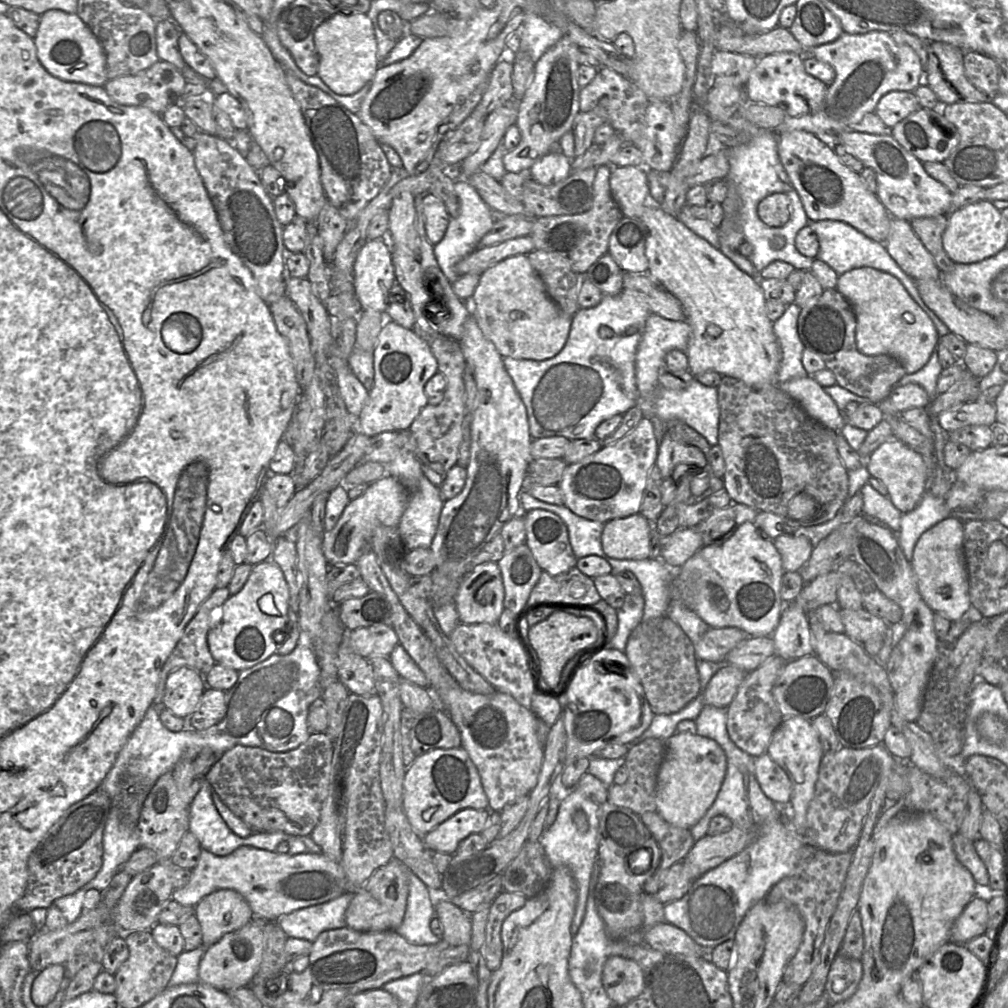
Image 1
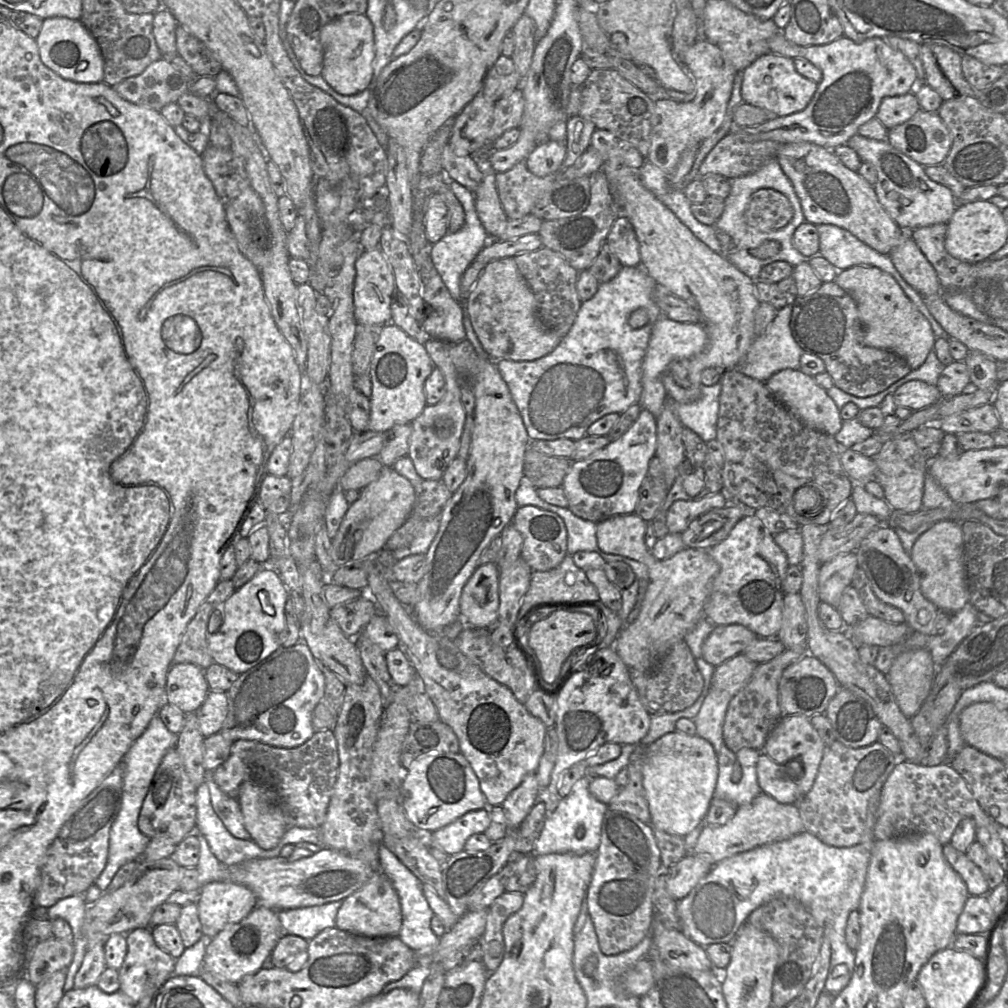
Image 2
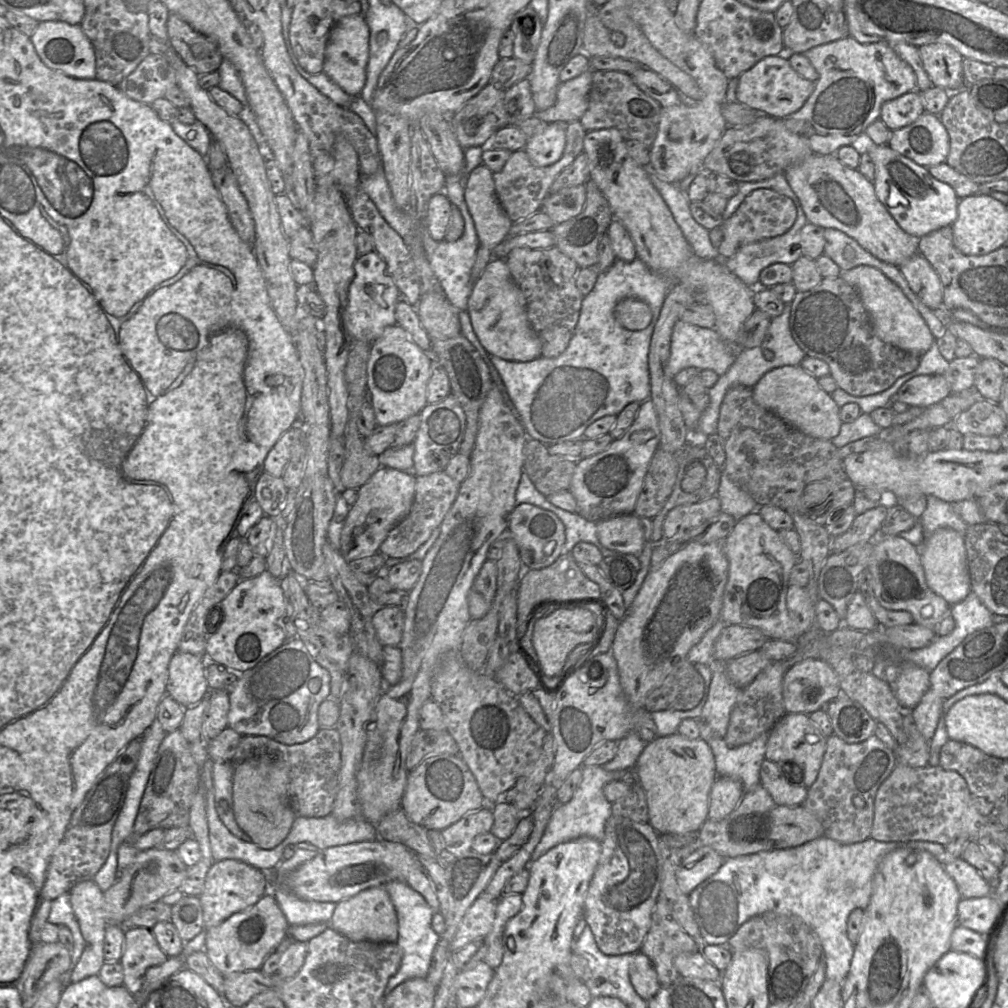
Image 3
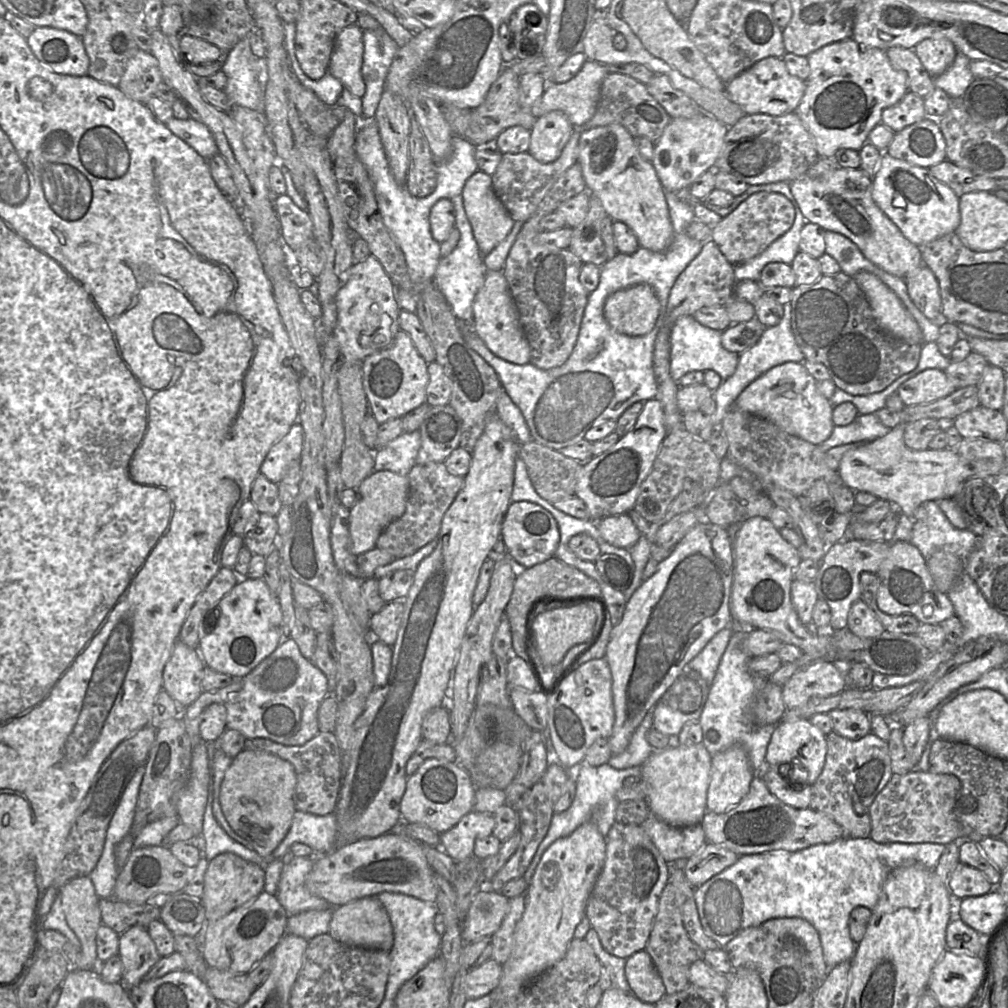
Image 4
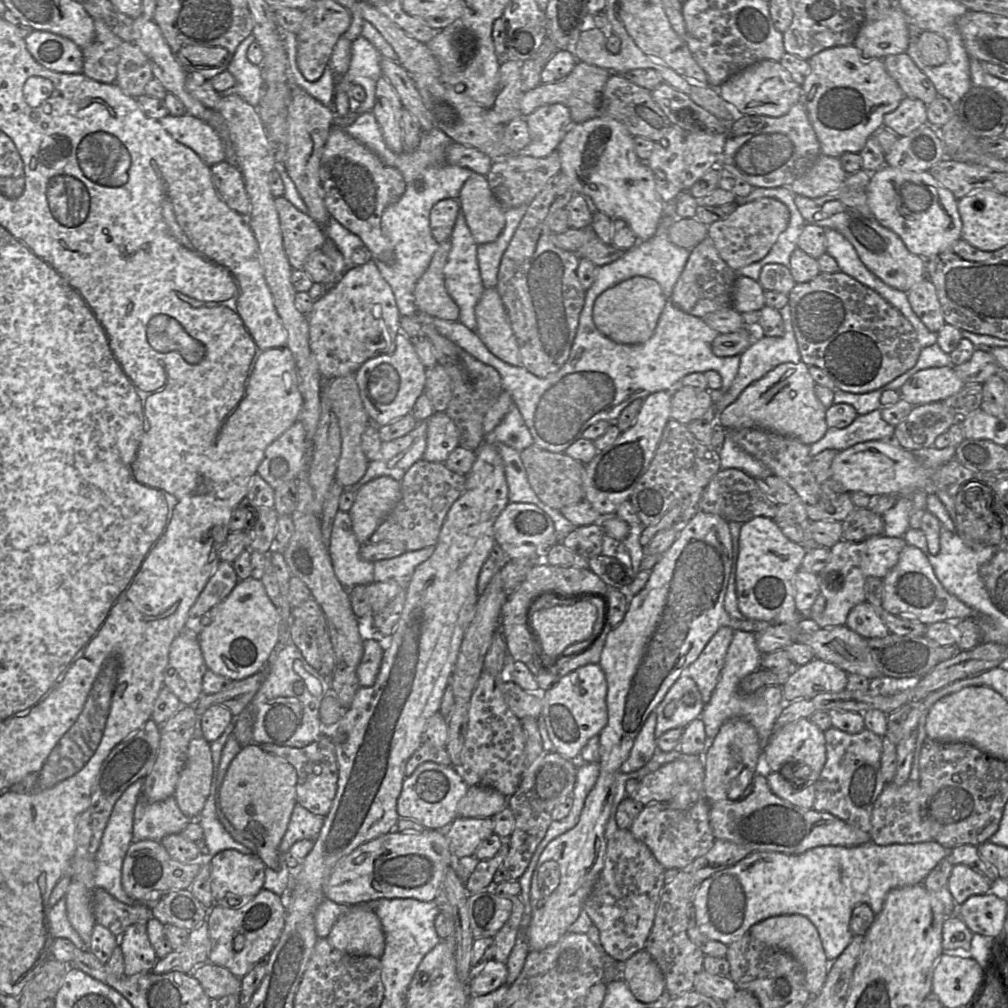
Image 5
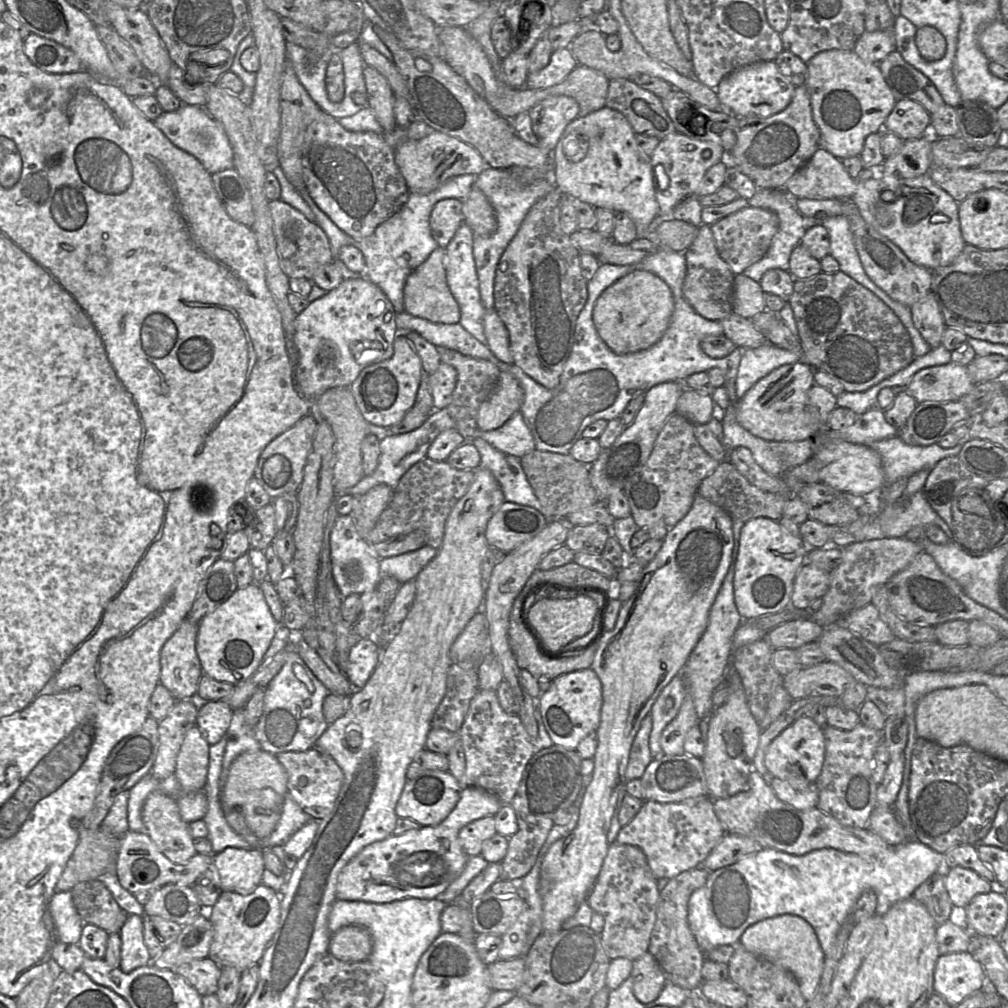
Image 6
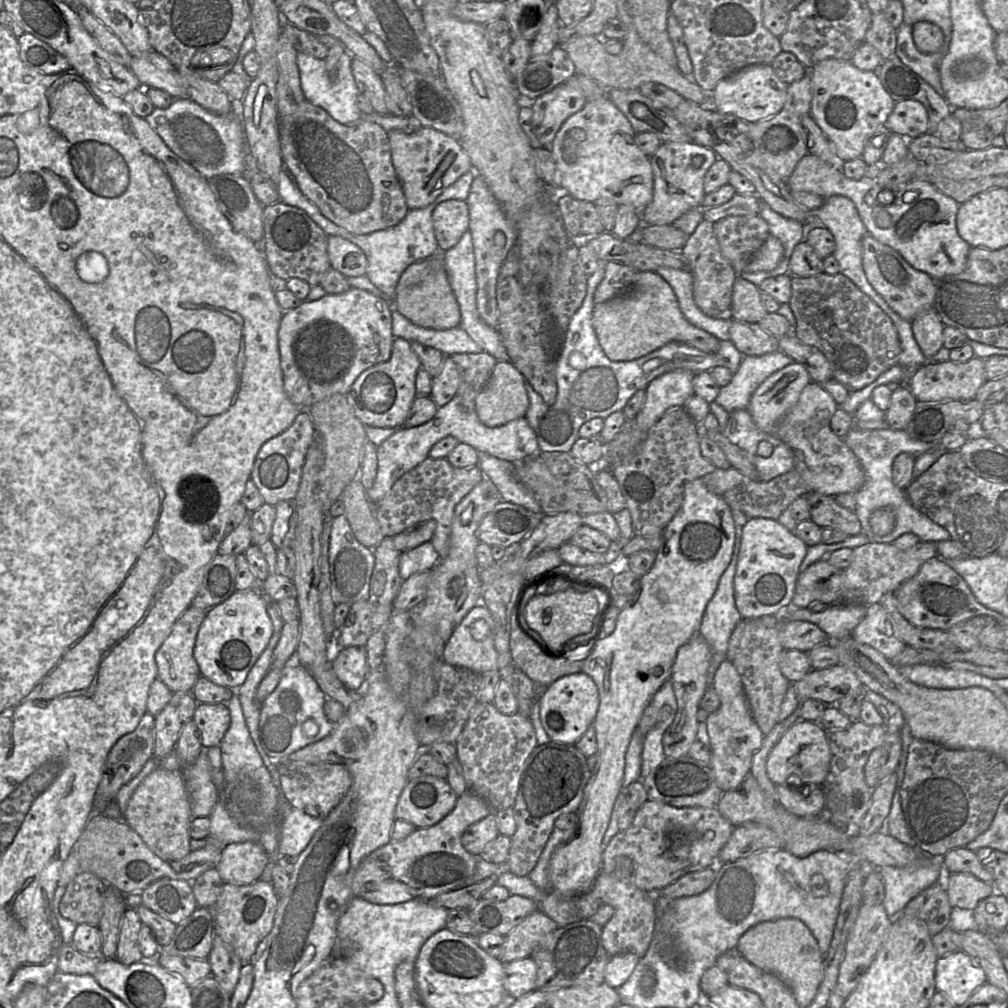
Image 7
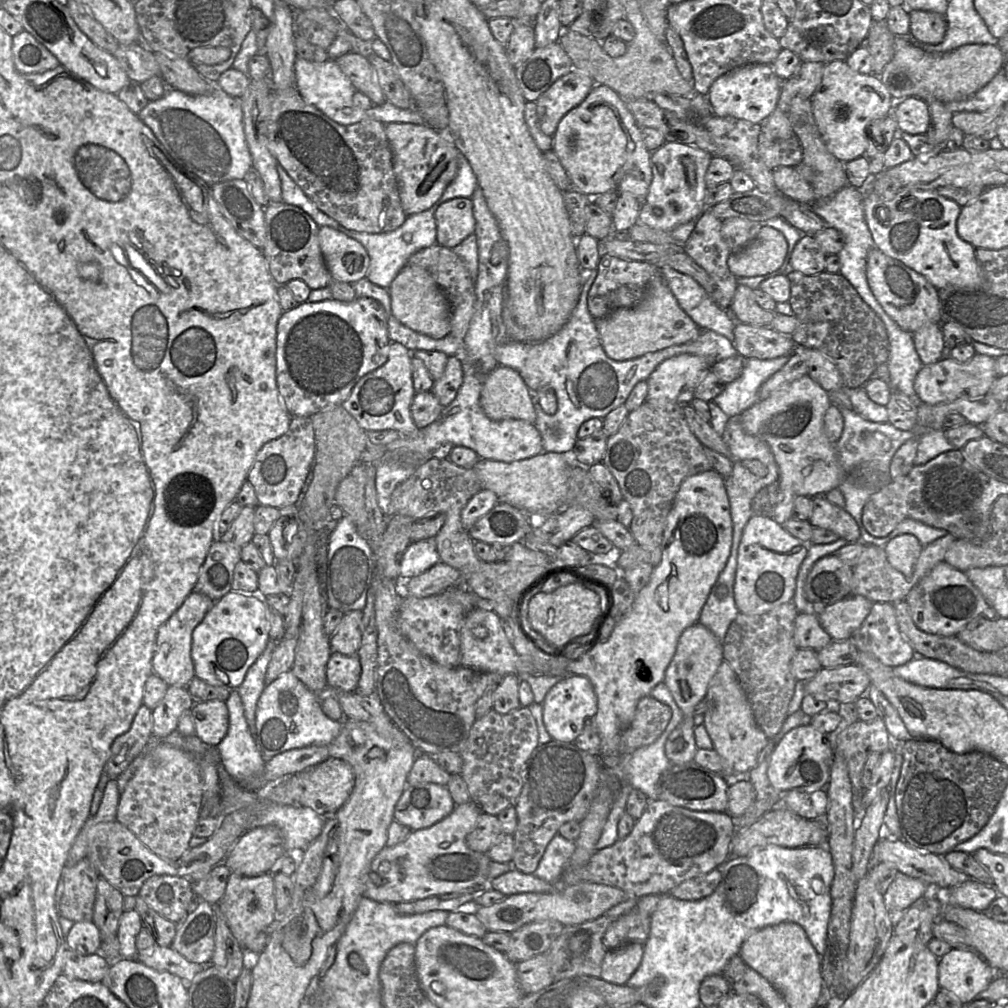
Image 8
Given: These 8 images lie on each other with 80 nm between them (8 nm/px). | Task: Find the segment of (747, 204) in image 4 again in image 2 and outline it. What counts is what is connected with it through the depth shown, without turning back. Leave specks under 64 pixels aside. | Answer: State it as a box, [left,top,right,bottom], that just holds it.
[745,189,793,232]

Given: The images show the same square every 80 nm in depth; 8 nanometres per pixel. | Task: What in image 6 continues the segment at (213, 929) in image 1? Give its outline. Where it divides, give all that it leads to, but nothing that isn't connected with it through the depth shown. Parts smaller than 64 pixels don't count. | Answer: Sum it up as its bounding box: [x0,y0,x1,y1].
[213,848,265,894]

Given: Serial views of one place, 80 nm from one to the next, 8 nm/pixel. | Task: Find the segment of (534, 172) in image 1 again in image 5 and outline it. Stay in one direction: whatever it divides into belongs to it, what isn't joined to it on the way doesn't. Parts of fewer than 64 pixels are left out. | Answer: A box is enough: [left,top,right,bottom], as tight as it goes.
[514,103,573,158]

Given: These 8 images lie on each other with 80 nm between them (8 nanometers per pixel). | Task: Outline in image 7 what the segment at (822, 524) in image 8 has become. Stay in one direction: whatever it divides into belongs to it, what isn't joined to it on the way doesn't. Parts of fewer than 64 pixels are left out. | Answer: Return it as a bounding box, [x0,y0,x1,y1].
[807,492,861,536]

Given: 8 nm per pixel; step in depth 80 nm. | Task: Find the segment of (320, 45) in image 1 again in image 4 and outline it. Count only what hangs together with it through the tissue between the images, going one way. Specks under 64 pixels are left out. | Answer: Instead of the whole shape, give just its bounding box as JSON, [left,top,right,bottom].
[328,23,365,98]

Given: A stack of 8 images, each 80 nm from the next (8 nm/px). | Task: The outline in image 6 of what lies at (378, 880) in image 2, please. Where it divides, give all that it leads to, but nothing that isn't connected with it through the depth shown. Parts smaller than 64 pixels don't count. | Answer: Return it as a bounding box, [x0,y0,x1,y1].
[329,925,372,962]

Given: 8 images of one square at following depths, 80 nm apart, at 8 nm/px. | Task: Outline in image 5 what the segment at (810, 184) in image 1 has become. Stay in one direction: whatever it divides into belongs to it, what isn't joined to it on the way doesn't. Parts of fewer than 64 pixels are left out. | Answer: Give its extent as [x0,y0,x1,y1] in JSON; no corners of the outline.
[794,169,927,292]

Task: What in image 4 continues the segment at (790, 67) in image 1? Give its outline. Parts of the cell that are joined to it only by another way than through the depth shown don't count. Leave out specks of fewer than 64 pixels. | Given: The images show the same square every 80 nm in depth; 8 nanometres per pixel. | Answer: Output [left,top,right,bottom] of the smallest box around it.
[724,57,806,116]

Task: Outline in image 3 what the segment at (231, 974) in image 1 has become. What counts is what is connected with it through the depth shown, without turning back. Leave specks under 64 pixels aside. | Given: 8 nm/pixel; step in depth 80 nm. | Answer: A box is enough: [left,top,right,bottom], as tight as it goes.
[204,892,288,975]

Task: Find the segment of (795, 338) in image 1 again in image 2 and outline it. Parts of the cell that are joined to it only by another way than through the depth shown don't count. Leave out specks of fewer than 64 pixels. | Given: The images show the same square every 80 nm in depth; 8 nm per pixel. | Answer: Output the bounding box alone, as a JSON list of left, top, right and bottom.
[736,304,804,383]

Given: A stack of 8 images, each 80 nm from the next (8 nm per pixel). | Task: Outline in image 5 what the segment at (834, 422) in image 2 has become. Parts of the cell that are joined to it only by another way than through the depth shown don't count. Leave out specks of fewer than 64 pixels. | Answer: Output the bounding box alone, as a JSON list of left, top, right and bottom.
[717,362,828,445]

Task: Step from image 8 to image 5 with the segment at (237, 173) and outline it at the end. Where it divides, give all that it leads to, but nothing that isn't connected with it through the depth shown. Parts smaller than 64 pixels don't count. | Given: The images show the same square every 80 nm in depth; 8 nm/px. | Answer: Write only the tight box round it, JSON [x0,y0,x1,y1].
[159,113,226,167]

